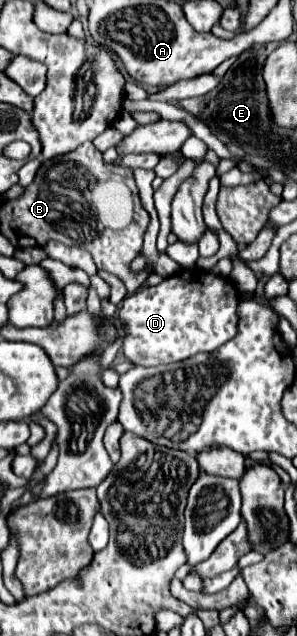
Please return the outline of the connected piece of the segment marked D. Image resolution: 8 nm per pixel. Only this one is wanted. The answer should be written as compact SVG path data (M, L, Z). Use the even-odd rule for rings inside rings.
M181 269L175 275L163 279L155 287L141 287L133 295L127 295L119 309L119 319L125 329L123 353L135 365L161 365L175 363L187 359L195 353L211 353L221 347L221 343L229 341L233 333L237 333L237 303L239 293L231 279L217 277L203 269Z

